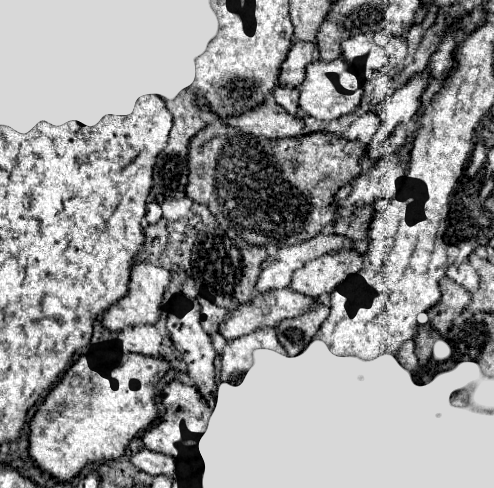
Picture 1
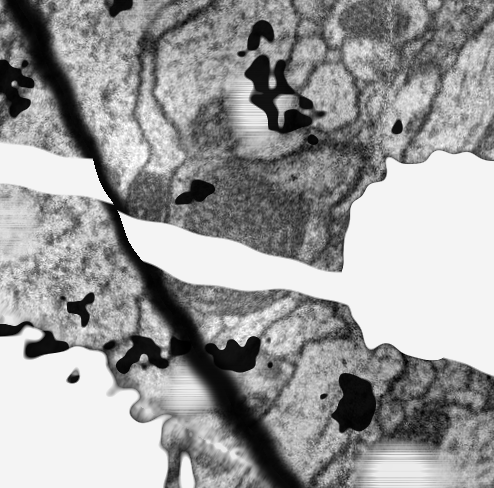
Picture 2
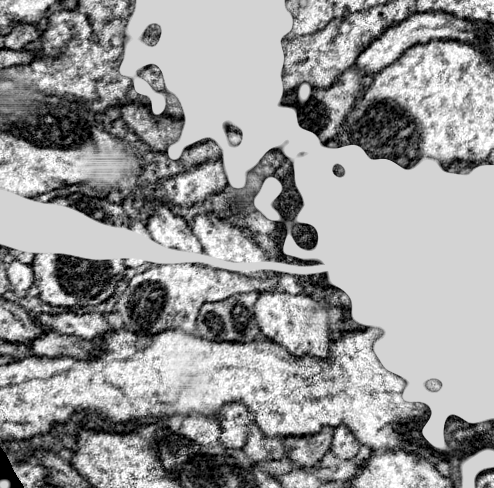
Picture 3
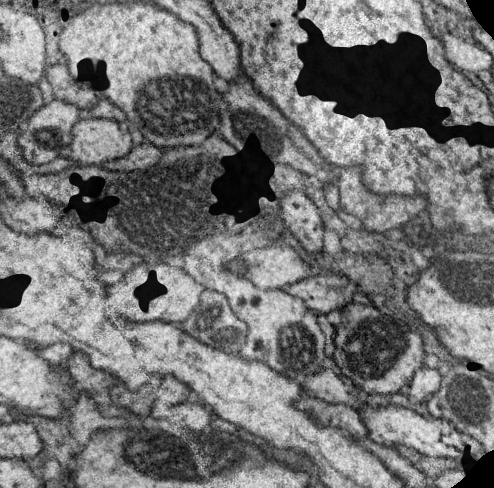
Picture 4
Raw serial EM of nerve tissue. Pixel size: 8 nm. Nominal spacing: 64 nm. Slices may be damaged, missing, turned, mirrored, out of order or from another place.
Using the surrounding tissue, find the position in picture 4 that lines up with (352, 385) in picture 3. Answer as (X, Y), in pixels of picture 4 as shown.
(81, 312)

